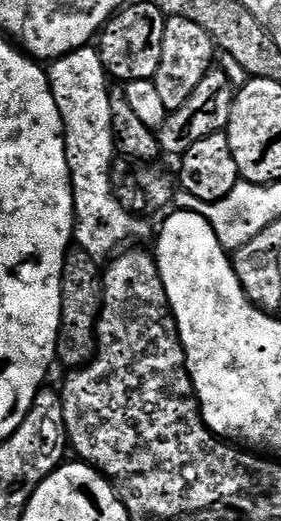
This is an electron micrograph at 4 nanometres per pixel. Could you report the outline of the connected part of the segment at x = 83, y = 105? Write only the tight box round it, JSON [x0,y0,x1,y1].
[47,45,147,259]

